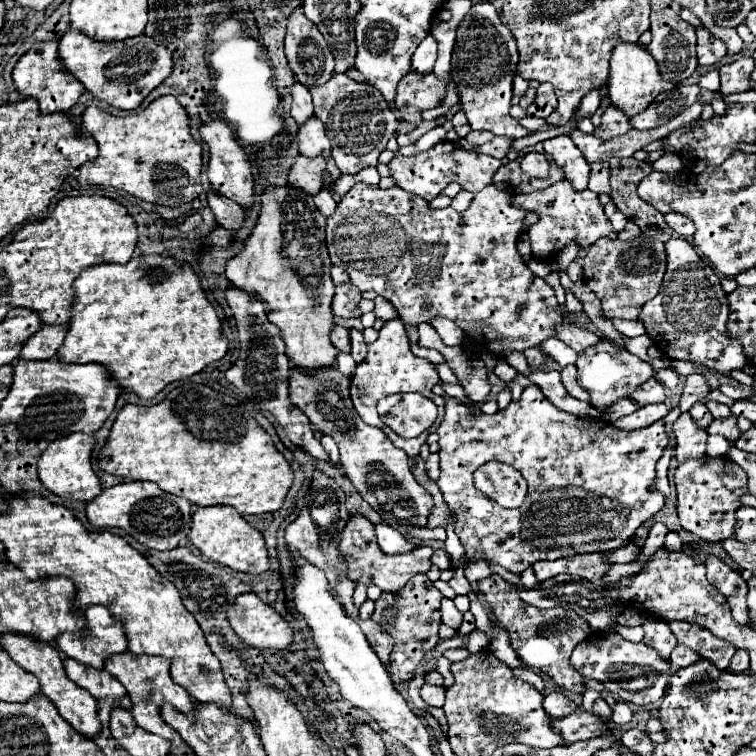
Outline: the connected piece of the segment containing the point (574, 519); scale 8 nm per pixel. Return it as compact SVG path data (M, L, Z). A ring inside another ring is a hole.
M530 385L518 401L494 415L486 415L478 405L466 405L458 399L446 399L446 415L438 427L440 435L440 477L438 487L454 515L454 529L466 549L468 561L490 559L512 573L522 573L536 561L570 557L576 553L604 553L620 547L634 531L664 507L664 495L656 489L656 463L668 447L664 421L650 427L624 431L604 419L574 419L574 415L556 409L544 393ZM488 461L502 461L516 467L528 481L528 495L518 509L504 509L476 491L472 475L476 467Z

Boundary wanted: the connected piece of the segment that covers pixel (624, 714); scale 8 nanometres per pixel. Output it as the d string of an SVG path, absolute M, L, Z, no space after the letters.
M617 702L617 704L612 708L612 721L615 724L626 724L631 721L632 717L633 712L626 702Z

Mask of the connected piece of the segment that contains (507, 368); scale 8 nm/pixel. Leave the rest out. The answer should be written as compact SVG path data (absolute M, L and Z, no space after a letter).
M498 359L496 361L496 367L494 367L494 373L502 379L502 381L514 381L514 377L518 375L518 371L512 367L512 365L508 365L504 359Z

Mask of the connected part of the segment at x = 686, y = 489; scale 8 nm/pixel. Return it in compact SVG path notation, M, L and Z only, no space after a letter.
M728 457L688 459L676 469L678 519L680 525L704 541L724 541L732 535L736 509L742 507L740 497L748 493L748 475Z

